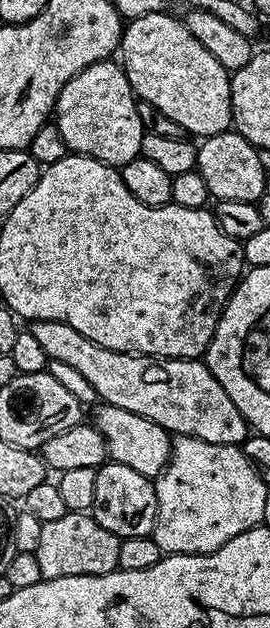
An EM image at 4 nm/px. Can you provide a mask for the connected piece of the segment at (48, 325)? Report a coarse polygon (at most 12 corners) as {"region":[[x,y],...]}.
{"region":[[36,319],[48,360],[103,403],[175,437],[242,445],[249,428],[199,359],[105,349]]}

